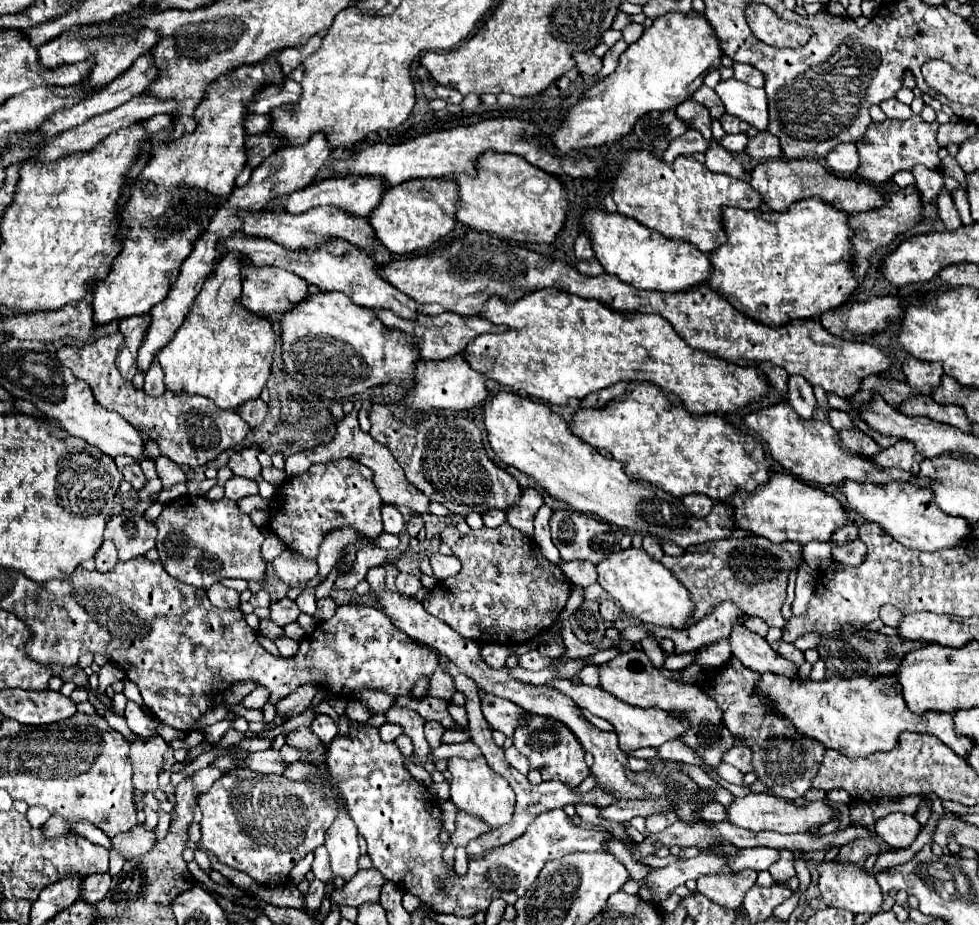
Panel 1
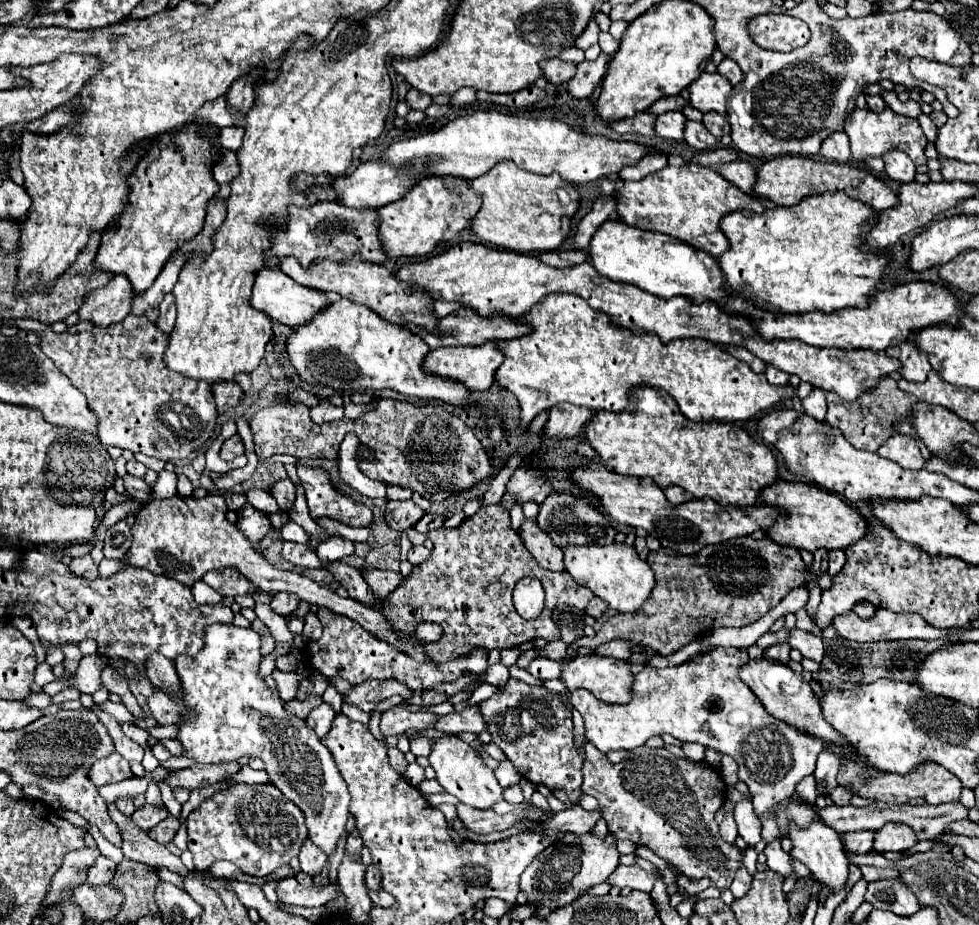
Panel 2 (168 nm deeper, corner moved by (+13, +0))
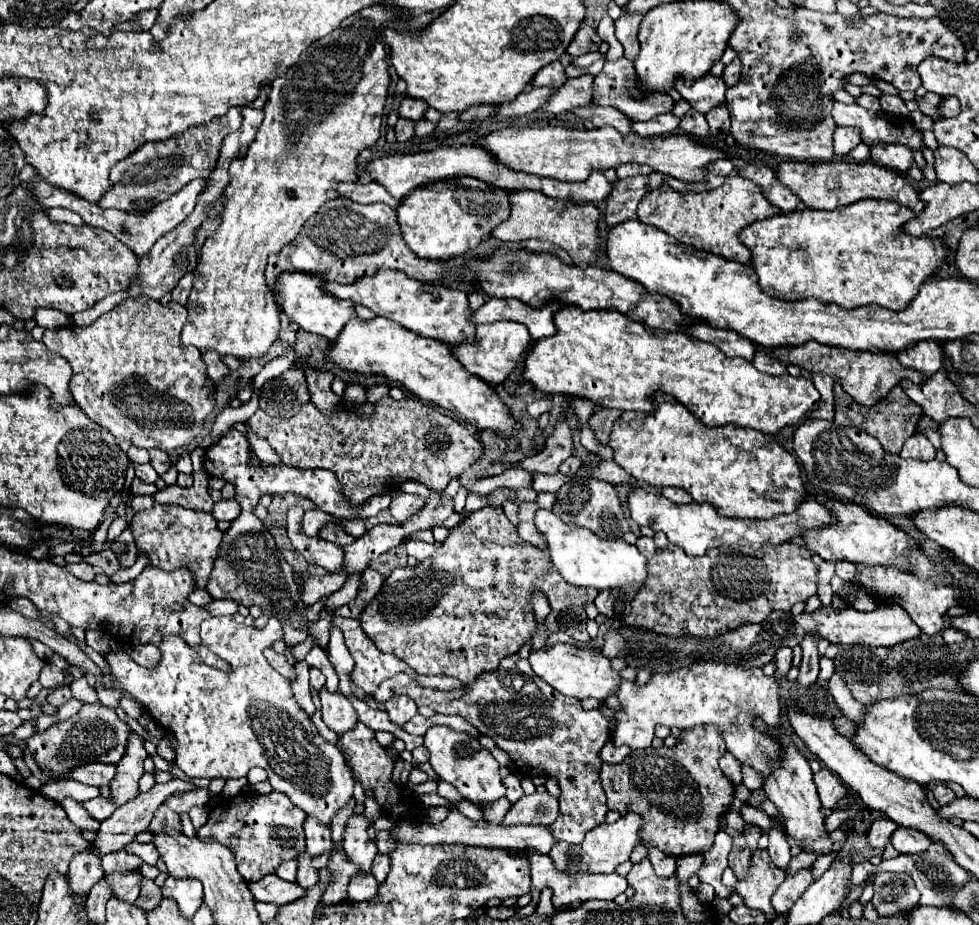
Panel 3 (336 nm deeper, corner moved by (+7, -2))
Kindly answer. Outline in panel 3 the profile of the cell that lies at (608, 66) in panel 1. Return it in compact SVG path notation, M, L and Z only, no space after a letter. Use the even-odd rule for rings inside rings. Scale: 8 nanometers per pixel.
M581 75L577 79L567 79L565 85L561 85L541 109L549 111L549 113L563 113L563 111L571 111L575 107L589 105L591 97L593 97L591 83L593 83L591 75Z

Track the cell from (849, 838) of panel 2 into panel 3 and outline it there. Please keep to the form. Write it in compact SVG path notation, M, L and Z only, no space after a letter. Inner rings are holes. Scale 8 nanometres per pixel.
M881 817L881 819L873 821L871 829L867 831L867 843L871 847L885 847L889 843L889 837L893 835L895 829L897 829L895 821L889 821L887 817Z

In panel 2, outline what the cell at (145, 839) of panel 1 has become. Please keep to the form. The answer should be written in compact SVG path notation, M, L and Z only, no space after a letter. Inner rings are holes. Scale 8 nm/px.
M145 805L143 809L135 811L133 813L133 823L137 827L141 827L143 831L149 831L151 827L155 827L159 821L163 821L167 817L167 809L157 809L157 807L151 807L151 805Z

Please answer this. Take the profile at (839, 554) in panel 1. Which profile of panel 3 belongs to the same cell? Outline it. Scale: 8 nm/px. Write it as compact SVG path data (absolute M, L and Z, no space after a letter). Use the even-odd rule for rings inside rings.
M837 561L835 563L835 573L841 577L841 579L845 579L845 581L851 581L853 577L855 577L855 565L853 563L849 563L849 561Z

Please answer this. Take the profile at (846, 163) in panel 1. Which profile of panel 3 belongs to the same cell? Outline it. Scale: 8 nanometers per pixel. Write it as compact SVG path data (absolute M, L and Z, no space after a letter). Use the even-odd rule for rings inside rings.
M837 127L835 129L835 153L837 155L847 155L853 147L861 143L861 133L853 127Z

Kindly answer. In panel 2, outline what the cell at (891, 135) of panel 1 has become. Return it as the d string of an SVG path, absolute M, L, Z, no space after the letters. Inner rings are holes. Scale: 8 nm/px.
M855 109L851 115L847 115L845 121L845 133L851 141L851 157L861 163L867 157L883 157L887 151L899 149L911 157L915 165L925 165L927 157L923 153L927 139L921 131L921 125L917 119L909 119L905 115L899 115L891 109L885 109L881 113L873 113L869 109Z

